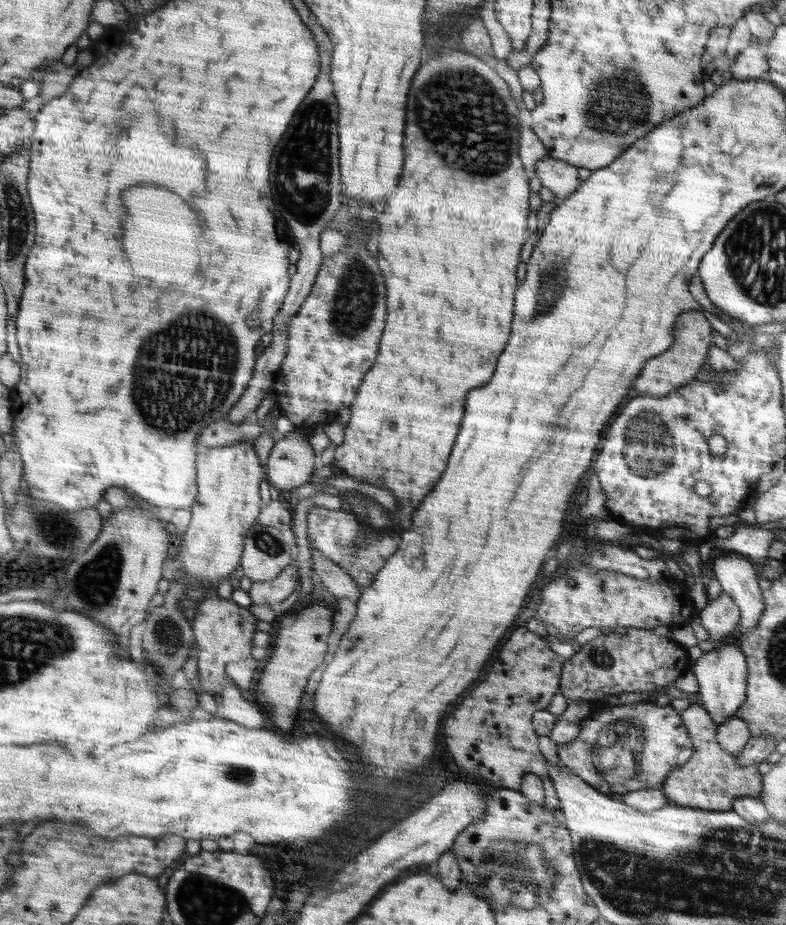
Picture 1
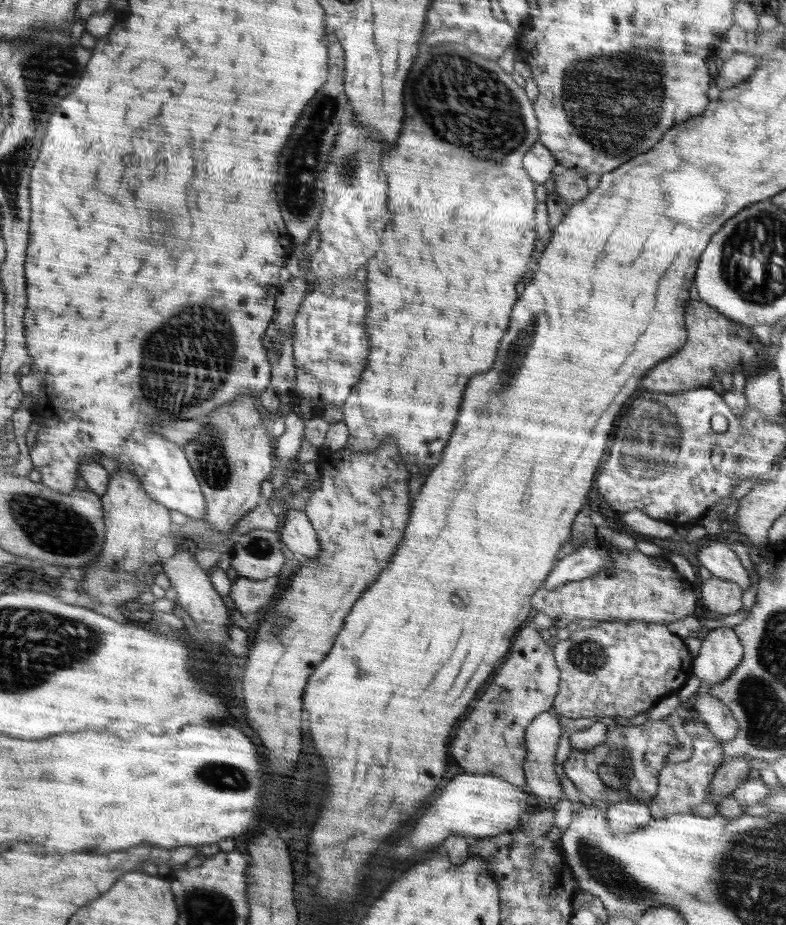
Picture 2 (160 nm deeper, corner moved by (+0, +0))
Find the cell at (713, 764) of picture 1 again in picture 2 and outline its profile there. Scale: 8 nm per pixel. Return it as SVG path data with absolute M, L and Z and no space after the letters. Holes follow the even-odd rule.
M695 714L683 719L684 730L692 738L692 756L686 761L666 763L658 773L655 797L649 803L651 819L664 818L673 814L696 814L710 817L717 814L718 802L709 797L709 784L714 773L722 765L723 748L721 741Z

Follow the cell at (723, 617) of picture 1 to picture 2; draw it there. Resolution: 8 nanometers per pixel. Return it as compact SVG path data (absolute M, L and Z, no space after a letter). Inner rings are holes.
M714 576L702 581L700 592L703 604L720 614L738 613L748 601L739 584Z

